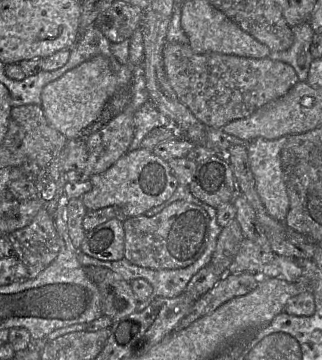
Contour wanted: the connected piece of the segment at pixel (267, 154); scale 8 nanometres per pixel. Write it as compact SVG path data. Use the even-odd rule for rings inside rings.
M288 136L275 140L258 138L247 149L255 189L267 213L283 222L289 210L289 197L282 179L280 154Z

